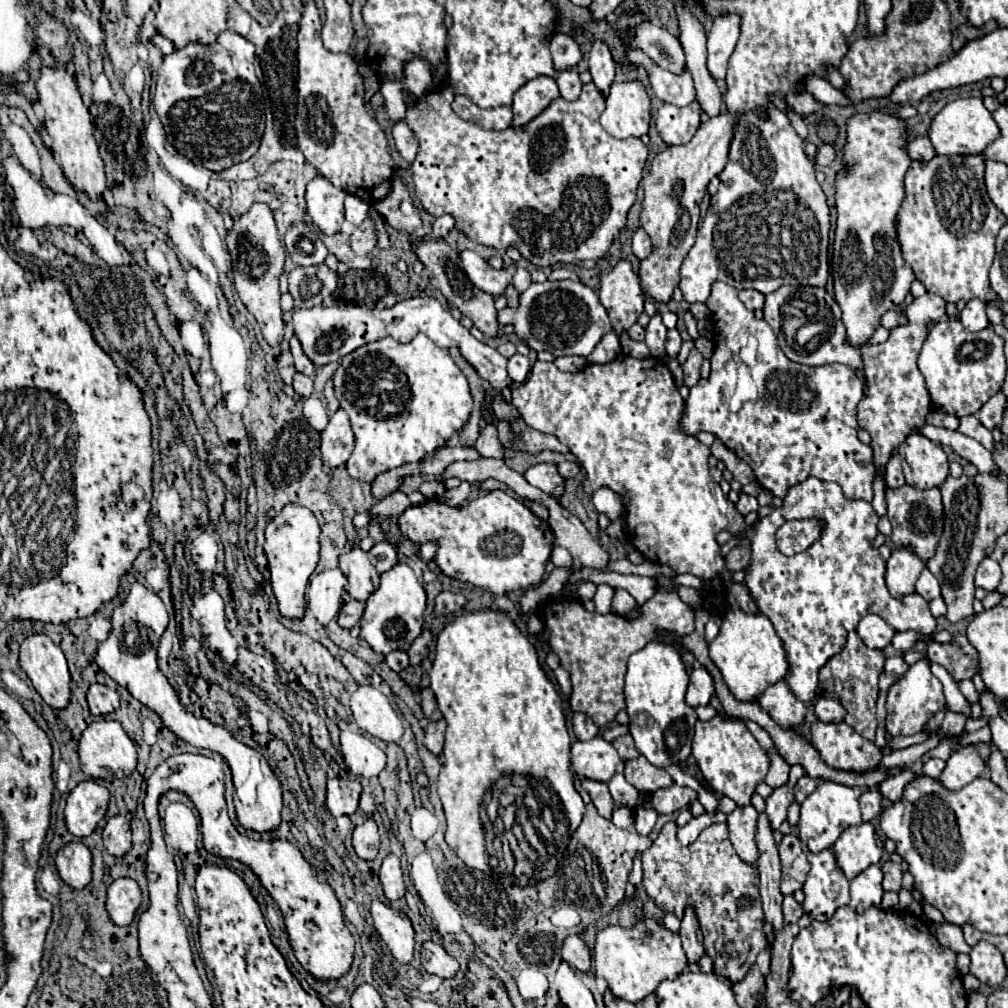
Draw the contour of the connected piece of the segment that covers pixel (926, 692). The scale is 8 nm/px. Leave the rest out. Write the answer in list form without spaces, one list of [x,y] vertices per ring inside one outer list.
[[[924,656],[916,664],[908,668],[908,672],[896,680],[896,684],[888,690],[886,698],[886,730],[890,736],[910,736],[923,729],[924,722],[934,716],[942,706],[946,706],[946,698],[942,692],[940,680],[930,670],[930,660]]]

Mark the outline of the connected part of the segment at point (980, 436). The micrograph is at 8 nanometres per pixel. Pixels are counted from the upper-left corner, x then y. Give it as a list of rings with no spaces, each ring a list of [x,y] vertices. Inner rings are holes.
[[[964,416],[964,418],[960,420],[958,430],[960,430],[962,434],[966,434],[966,436],[978,440],[978,442],[980,442],[982,446],[986,446],[988,450],[992,450],[992,446],[994,446],[992,432],[986,430],[986,428],[980,424],[980,420],[978,420],[976,416]]]

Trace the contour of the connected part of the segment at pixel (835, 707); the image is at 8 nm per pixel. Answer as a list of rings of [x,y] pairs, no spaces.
[[[818,698],[816,700],[816,716],[822,722],[842,722],[846,716],[846,710],[834,698]]]

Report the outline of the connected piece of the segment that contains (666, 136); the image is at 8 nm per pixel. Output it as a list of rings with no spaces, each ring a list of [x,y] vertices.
[[[698,102],[690,106],[676,108],[672,104],[662,104],[656,112],[656,130],[666,146],[688,144],[696,130],[700,128],[700,114],[702,108]]]

